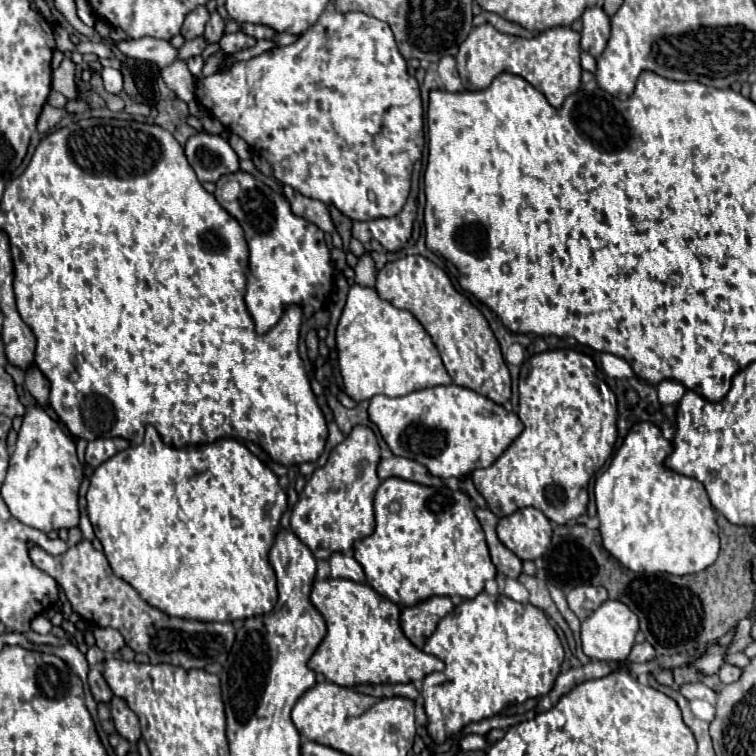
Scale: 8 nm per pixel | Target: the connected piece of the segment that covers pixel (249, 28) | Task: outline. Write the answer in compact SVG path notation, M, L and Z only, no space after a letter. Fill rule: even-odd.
M246 23L246 25L242 25L242 31L246 35L250 35L250 37L256 37L256 39L274 39L276 37L276 31L272 31L266 25L250 25L250 23Z

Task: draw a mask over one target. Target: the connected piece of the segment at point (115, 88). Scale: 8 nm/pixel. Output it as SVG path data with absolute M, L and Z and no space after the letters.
M104 67L104 71L102 71L102 79L104 79L104 89L106 89L108 93L114 93L114 95L120 95L120 93L122 93L124 79L122 79L122 73L120 73L118 69Z

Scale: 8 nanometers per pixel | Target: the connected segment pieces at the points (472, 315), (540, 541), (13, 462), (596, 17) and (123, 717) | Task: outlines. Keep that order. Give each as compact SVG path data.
M410 255L386 263L386 267L378 271L376 291L394 307L410 311L424 325L424 329L440 351L440 357L448 375L452 377L452 383L472 389L498 405L504 405L510 399L510 373L502 357L500 345L492 329L488 327L486 317L470 303L466 295L454 289L444 269L440 269L422 255Z
M526 507L500 519L498 537L518 559L534 561L550 547L552 527L538 509Z
M34 407L34 411L26 413L2 485L2 499L10 513L24 525L44 533L78 527L78 489L82 475L84 471L76 457L76 443L62 433L60 425L50 419L42 407Z
M594 5L584 11L582 25L582 51L590 53L592 57L598 57L610 37L610 17L604 13L602 7Z
M114 697L110 701L110 713L112 713L112 719L114 719L116 731L124 739L128 739L132 745L136 745L138 739L140 739L140 723L138 723L138 717L128 709L126 701L120 699L120 697Z

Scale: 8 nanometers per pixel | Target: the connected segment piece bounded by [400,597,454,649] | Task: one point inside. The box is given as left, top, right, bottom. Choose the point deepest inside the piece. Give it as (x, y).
(418, 622)

